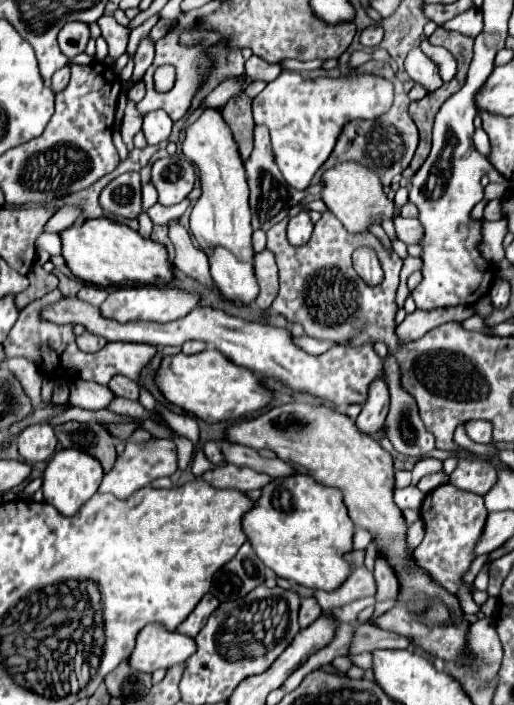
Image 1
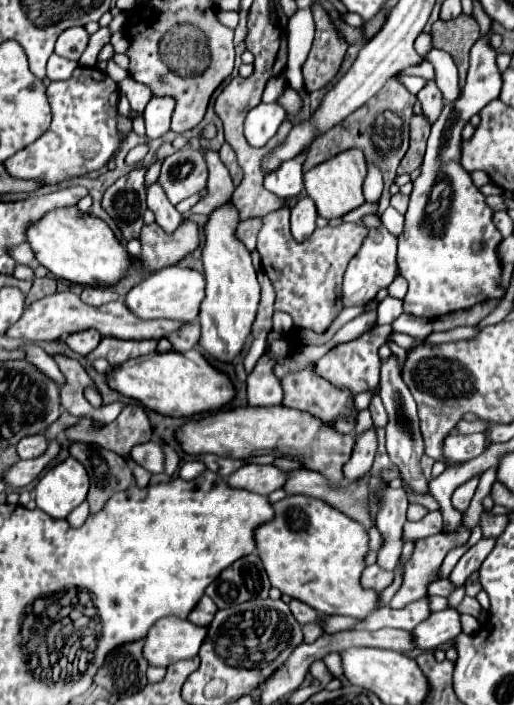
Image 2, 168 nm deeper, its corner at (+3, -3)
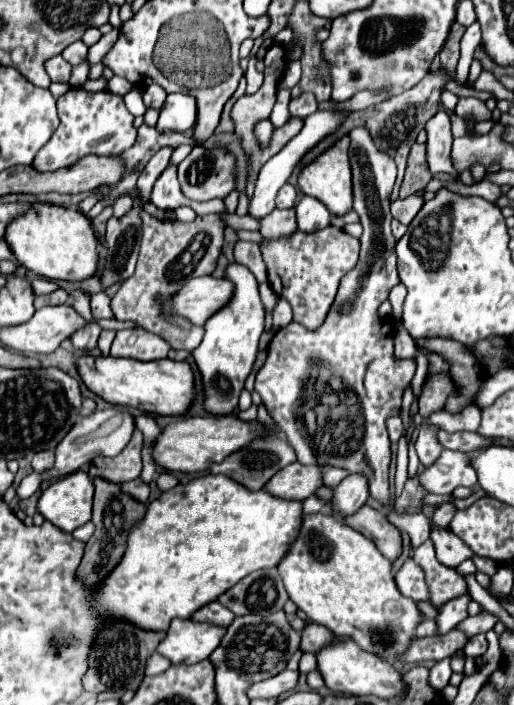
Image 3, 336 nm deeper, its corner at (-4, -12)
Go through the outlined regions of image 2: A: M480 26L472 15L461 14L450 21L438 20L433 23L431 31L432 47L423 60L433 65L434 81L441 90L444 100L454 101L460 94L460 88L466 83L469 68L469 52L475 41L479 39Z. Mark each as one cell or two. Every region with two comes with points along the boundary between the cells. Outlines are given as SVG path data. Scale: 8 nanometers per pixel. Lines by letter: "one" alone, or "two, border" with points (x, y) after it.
A: two, border (433, 48), (441, 48), (454, 60), (457, 68), (457, 83), (460, 87)

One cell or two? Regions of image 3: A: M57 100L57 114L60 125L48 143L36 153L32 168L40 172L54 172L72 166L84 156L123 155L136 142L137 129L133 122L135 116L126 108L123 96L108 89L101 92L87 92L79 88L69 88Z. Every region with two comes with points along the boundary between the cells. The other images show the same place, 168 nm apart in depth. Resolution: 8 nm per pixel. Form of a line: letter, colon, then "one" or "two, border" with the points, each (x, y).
A: one

